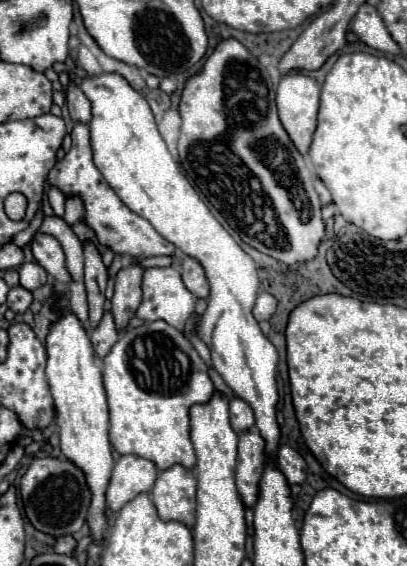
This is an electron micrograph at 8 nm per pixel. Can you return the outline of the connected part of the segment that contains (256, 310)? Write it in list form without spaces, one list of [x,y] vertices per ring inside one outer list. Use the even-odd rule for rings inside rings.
[[[261,293],[261,295],[257,297],[255,307],[253,307],[253,317],[255,317],[257,321],[265,321],[265,319],[269,319],[269,317],[275,313],[275,307],[277,307],[275,297],[269,295],[269,293]]]

